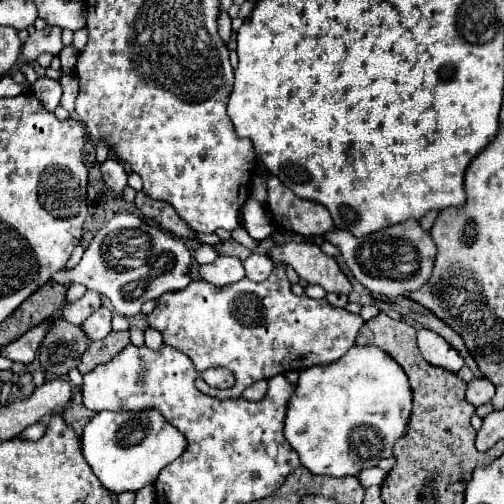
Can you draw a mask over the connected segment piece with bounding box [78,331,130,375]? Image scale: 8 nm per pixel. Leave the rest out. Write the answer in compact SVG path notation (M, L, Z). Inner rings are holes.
M112 331L104 341L92 343L88 347L88 351L82 355L78 371L82 375L90 373L96 365L102 365L102 363L108 363L110 359L114 359L126 345L130 345L130 333L128 331L120 331L120 333Z

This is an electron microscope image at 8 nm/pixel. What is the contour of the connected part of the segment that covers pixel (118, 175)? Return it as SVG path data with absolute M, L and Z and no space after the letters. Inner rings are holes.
M106 159L102 165L100 165L100 171L102 171L102 179L106 183L106 187L114 193L114 195L122 195L124 187L126 187L126 171L122 167L122 163L118 159Z

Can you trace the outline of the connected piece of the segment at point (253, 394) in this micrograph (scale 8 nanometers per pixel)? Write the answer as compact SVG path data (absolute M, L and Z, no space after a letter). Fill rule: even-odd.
M258 381L258 383L250 385L250 387L242 393L242 397L248 399L248 401L260 401L260 399L266 397L266 387L268 387L266 381Z

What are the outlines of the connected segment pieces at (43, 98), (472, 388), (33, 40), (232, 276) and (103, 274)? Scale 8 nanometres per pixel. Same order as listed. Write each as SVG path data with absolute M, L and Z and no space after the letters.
M40 77L34 87L32 87L32 93L38 97L38 101L42 103L42 107L46 111L54 111L60 103L60 97L62 97L62 85L60 81L56 79L50 79L50 77Z
M472 379L466 389L466 401L474 407L480 407L494 397L494 385L488 379Z
M46 25L42 31L34 31L22 47L22 59L34 61L44 51L58 55L64 47L60 33L62 33L62 27L50 27L50 25Z
M218 255L218 259L210 265L200 265L200 277L216 287L226 287L236 283L238 279L244 279L244 265L236 257Z
M118 213L94 235L80 263L72 271L54 273L52 279L62 285L82 283L88 289L108 297L116 313L132 317L140 313L142 303L148 299L158 299L166 291L184 289L192 281L190 265L192 255L184 241L164 233L160 227L150 225L138 215Z

